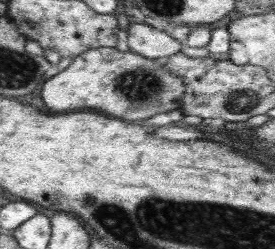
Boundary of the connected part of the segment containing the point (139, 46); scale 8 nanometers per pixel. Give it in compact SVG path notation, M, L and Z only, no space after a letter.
M129 23L129 50L153 60L164 60L181 51L183 46L175 37L145 23Z

